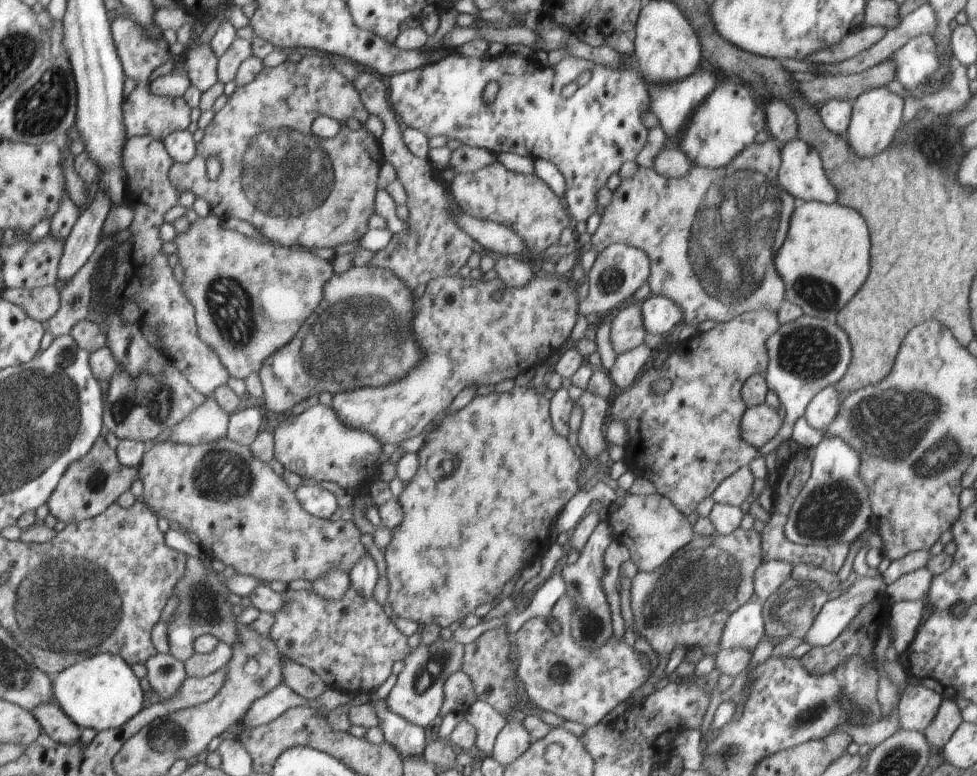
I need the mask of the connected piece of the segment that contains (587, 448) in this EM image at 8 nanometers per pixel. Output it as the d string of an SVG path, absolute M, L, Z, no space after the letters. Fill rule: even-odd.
M584 390L576 402L582 409L582 425L578 434L578 443L584 451L583 461L596 458L604 448L607 440L603 437L602 426L608 414L608 400Z

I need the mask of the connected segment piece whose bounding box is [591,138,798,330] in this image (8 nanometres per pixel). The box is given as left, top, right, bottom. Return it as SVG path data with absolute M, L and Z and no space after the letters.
M771 138L764 144L754 142L734 156L726 167L696 165L684 177L666 178L640 165L632 179L621 178L612 203L599 210L602 221L591 237L593 248L600 252L614 243L625 243L641 249L651 265L648 282L652 294L672 300L683 313L689 330L709 320L726 323L748 311L778 312L785 300L785 285L775 268L775 257L785 242L798 204L779 185L781 148L780 142Z

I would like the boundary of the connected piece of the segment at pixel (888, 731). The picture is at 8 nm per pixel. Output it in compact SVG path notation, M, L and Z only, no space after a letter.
M890 716L888 719L880 719L865 727L850 725L845 721L835 726L828 735L836 732L848 734L853 739L853 748L855 746L878 747L892 736L898 728L900 728L898 717Z

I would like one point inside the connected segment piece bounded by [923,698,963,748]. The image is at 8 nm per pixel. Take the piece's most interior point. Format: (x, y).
(948, 720)

